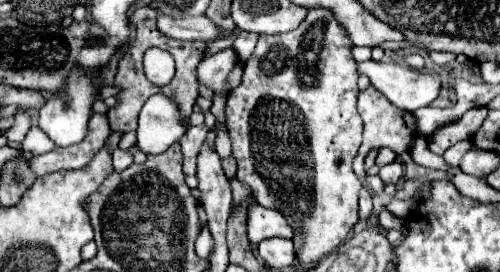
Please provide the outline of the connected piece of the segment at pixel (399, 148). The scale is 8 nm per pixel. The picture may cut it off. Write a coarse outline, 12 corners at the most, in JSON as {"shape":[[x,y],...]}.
{"shape":[[374,86],[358,92],[364,140],[352,168],[362,186],[372,148],[408,152],[416,118]]}

